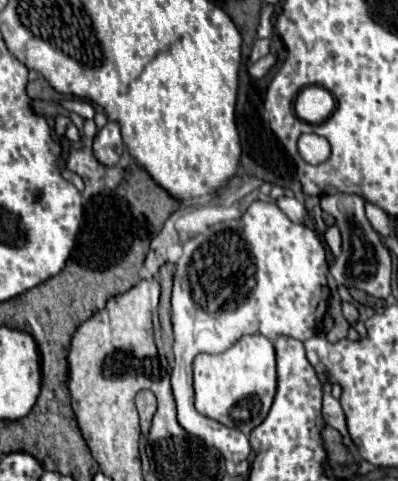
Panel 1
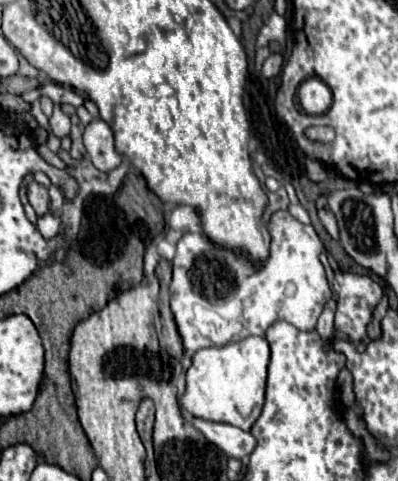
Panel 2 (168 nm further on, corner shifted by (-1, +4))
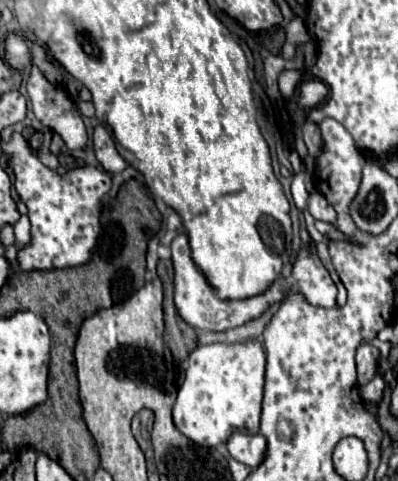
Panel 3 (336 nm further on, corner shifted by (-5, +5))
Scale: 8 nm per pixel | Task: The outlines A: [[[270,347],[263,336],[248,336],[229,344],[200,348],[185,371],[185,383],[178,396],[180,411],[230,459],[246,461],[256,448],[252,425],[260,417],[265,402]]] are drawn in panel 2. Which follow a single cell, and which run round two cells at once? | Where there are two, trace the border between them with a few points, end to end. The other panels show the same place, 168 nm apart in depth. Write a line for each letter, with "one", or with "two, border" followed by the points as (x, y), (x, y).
A: two, border (190, 419), (201, 418), (231, 423), (250, 431)

